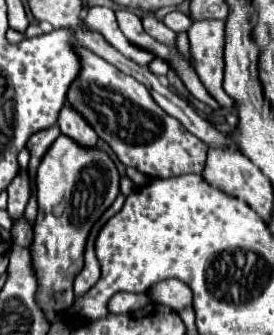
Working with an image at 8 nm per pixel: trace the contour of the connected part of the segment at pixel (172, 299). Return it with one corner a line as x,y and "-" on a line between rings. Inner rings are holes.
163,280
159,284
155,284
149,292
149,296
157,302
157,304
165,304
169,308
173,308
177,314
189,306
193,306
193,292
187,284
179,282
179,280

